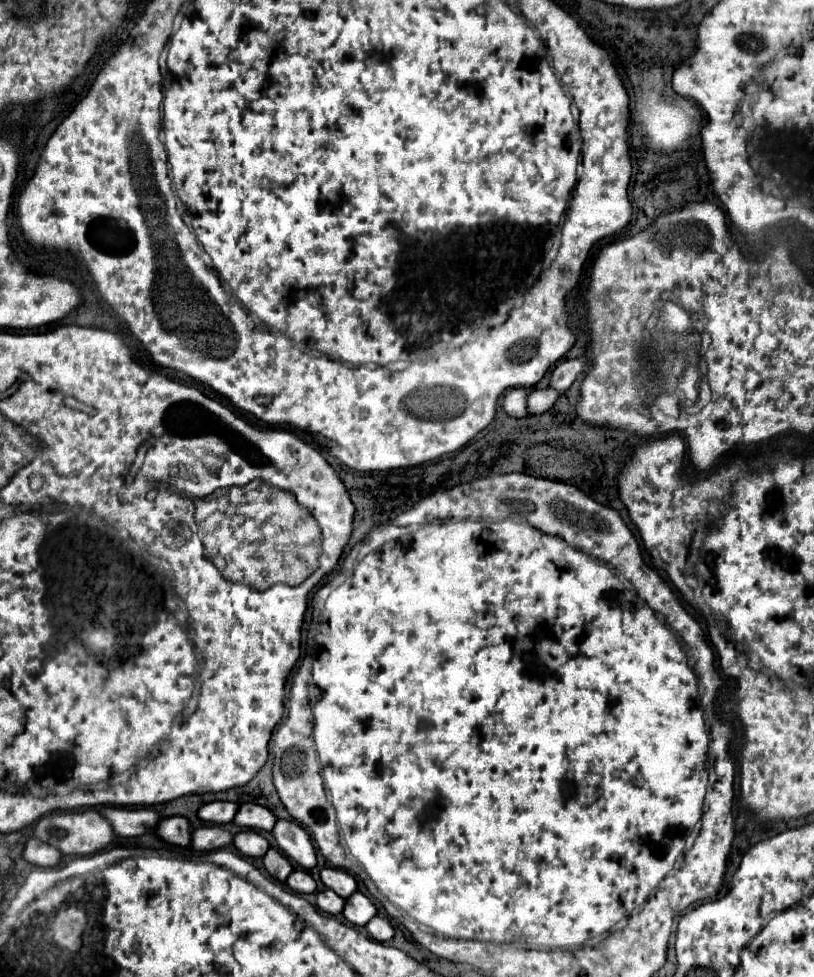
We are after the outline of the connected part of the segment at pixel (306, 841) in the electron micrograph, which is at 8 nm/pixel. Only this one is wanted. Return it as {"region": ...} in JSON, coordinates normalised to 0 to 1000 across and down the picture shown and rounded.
{"region":[[[340,839],[333,854],[335,854],[343,870],[348,870],[348,874],[353,878],[362,880],[375,890],[387,888],[387,884],[389,884],[387,868],[385,868],[382,858],[375,852],[375,847],[370,847],[365,841],[357,841],[357,839]]]}

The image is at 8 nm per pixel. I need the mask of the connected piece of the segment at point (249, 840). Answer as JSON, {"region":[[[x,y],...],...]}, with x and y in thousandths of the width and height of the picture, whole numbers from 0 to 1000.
{"region":[[[296,850],[294,854],[289,854],[286,858],[286,864],[289,868],[301,874],[301,876],[308,876],[308,878],[318,878],[318,876],[326,876],[326,872],[330,870],[330,862],[311,852],[311,850]]]}

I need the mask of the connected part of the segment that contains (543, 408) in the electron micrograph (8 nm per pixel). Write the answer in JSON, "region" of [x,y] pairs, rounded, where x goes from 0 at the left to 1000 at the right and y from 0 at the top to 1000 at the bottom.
{"region":[[[657,397],[657,399],[652,399],[650,407],[647,407],[647,424],[655,426],[655,424],[672,422],[684,407],[687,407],[687,401],[677,399],[677,397],[667,397],[667,399]]]}

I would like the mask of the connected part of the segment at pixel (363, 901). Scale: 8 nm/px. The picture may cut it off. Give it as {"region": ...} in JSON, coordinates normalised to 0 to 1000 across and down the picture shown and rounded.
{"region":[[[434,913],[424,921],[421,938],[424,938],[424,942],[429,942],[436,948],[448,948],[461,936],[463,936],[461,925],[448,915],[443,915],[443,913]]]}

